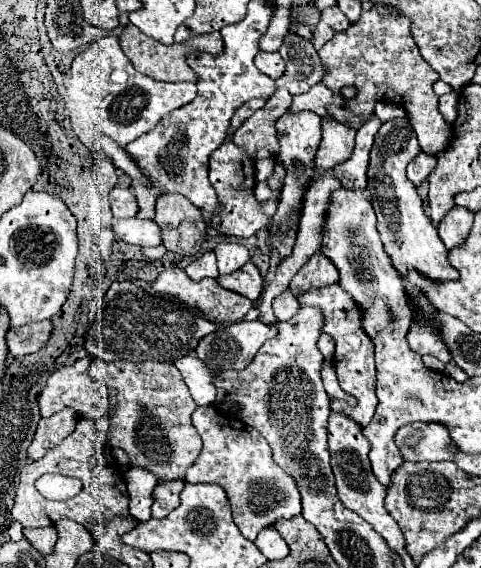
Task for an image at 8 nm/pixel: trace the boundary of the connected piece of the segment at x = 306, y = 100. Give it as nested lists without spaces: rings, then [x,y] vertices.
[[[316,83],[308,93],[296,95],[290,111],[292,113],[312,111],[312,113],[320,115],[322,119],[334,119],[352,129],[362,127],[360,117],[346,109],[346,99],[340,97],[340,93],[336,93],[336,91],[330,91],[324,83]]]

